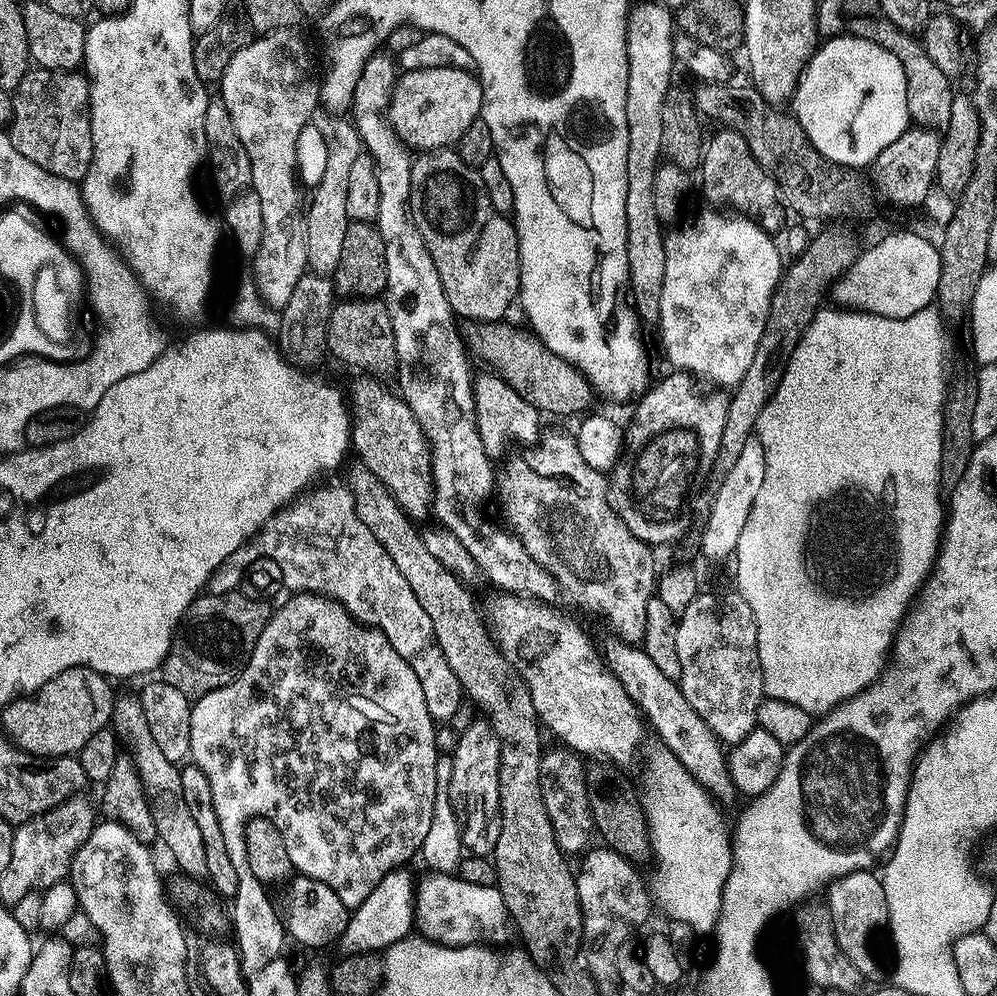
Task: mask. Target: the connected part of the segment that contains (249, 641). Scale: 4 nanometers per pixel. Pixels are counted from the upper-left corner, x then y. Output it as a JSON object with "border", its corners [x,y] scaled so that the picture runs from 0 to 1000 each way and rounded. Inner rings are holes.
{"border":[[[244,594],[202,596],[185,613],[162,668],[162,682],[190,701],[200,701],[227,689],[249,668],[259,641],[269,627],[271,606],[247,600]]]}

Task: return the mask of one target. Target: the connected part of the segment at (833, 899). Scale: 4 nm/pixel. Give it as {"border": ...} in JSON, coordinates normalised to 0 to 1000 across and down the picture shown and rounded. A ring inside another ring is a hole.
{"border":[[[875,873],[854,876],[844,884],[836,884],[828,893],[828,910],[832,914],[832,922],[837,926],[837,942],[845,958],[849,958],[849,962],[853,962],[857,970],[861,970],[864,981],[871,983],[872,980],[875,984],[883,980],[883,964],[875,953],[875,939],[882,932],[886,933],[891,926],[887,886],[877,877]]]}

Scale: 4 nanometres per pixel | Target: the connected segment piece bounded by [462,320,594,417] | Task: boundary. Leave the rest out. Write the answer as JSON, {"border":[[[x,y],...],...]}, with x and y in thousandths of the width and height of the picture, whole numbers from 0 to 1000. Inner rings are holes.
{"border":[[[465,321],[463,325],[463,340],[468,352],[476,360],[478,357],[479,360],[486,361],[489,364],[488,368],[508,383],[525,402],[532,404],[532,408],[536,408],[539,414],[543,416],[551,414],[554,418],[579,417],[578,419],[589,415],[593,411],[590,409],[594,406],[596,391],[588,379],[572,363],[560,359],[560,355],[556,355],[556,351],[552,351],[533,332],[527,331],[525,328],[523,328],[524,330],[517,329],[516,326],[510,324],[499,321]]]}

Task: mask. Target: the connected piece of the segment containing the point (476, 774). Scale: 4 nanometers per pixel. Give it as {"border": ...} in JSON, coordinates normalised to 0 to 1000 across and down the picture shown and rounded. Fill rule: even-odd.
{"border":[[[480,721],[461,739],[461,748],[452,756],[454,772],[450,785],[451,809],[463,822],[461,826],[462,845],[472,858],[492,860],[499,849],[502,832],[502,742],[489,728],[488,722]]]}

